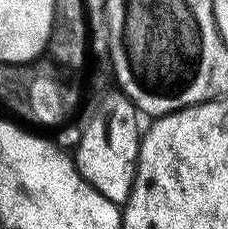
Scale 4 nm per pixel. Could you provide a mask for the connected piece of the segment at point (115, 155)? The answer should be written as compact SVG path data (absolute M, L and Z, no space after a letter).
M113 90L99 101L100 109L92 116L92 121L84 128L80 136L80 145L74 151L74 163L80 176L98 194L110 202L123 206L128 202L128 195L136 177L136 160L140 156L142 124L136 121L138 109L123 92Z

